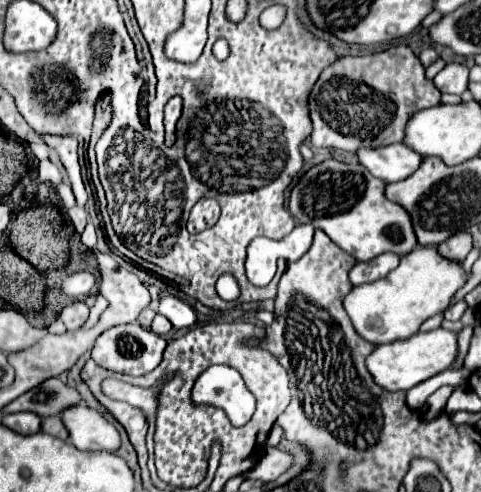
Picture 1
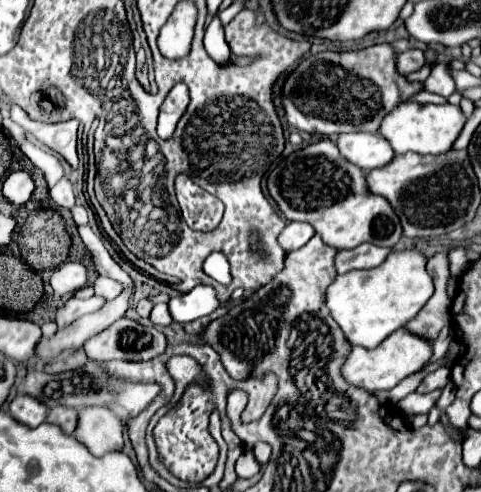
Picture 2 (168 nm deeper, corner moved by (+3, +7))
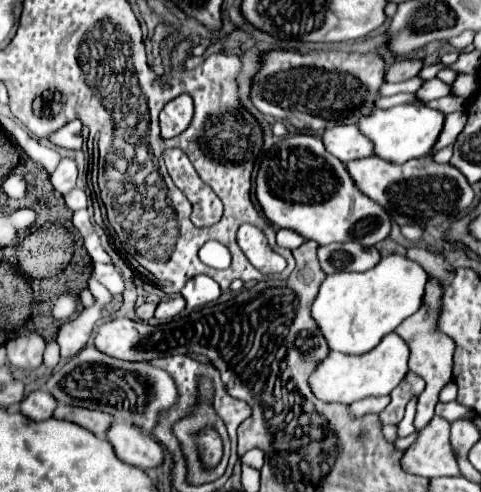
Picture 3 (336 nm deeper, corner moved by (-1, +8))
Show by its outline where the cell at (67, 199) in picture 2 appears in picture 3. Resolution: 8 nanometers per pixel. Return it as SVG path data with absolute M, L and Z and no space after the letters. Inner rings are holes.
M61 158L59 166L55 168L55 172L51 174L51 184L57 192L67 194L71 188L75 188L75 180L77 180L77 166L75 160L71 158Z

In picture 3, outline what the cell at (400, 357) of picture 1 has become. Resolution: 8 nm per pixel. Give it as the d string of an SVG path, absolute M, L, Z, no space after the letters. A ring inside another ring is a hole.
M395 332L387 334L371 352L361 356L347 356L339 352L329 352L329 356L317 364L309 376L311 392L325 404L353 404L367 396L387 396L407 374L409 348L401 336Z

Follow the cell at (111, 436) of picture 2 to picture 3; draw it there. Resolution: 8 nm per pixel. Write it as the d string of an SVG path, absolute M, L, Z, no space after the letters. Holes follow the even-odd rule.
M127 422L113 424L107 432L107 438L115 448L115 454L119 456L119 460L131 466L147 470L163 464L161 444L151 434L145 434L139 428L129 426Z

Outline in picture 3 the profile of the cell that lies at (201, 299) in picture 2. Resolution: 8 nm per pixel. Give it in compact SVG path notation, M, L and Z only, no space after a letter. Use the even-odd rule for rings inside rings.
M199 274L199 276L193 276L191 280L187 280L181 294L185 298L186 309L196 310L204 307L205 304L216 302L221 296L221 288L211 276Z

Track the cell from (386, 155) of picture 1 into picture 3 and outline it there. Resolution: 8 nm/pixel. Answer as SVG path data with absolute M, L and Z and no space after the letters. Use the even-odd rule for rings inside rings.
M351 124L325 128L321 134L321 140L327 146L327 152L337 156L341 162L359 160L373 154L373 144L359 132L357 126L351 126Z

